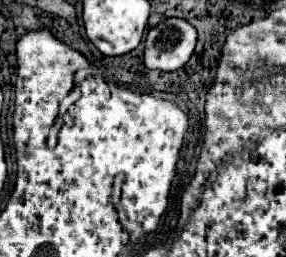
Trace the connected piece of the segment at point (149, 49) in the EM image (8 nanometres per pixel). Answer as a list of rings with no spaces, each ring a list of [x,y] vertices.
[[[169,17],[149,29],[145,41],[145,65],[159,71],[183,67],[195,51],[197,31],[187,19]]]

